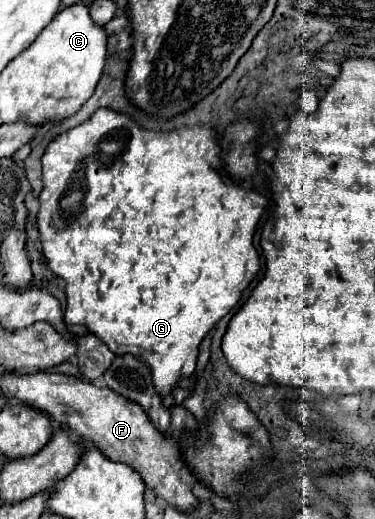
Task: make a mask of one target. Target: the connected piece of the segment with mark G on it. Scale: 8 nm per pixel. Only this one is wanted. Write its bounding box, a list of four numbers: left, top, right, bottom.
[38,109,268,397]

